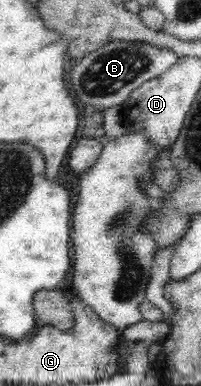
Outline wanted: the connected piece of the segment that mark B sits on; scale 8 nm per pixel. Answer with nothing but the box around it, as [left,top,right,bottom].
[72,41,178,111]

